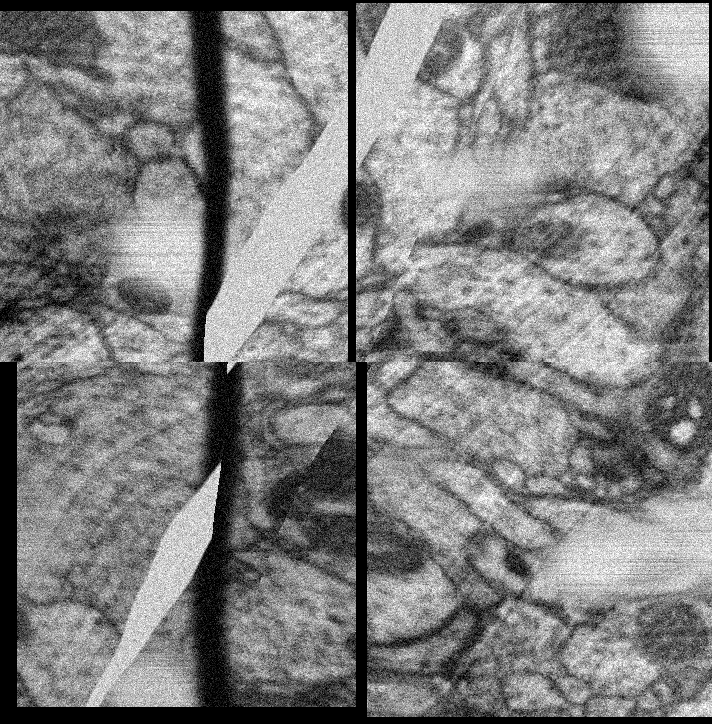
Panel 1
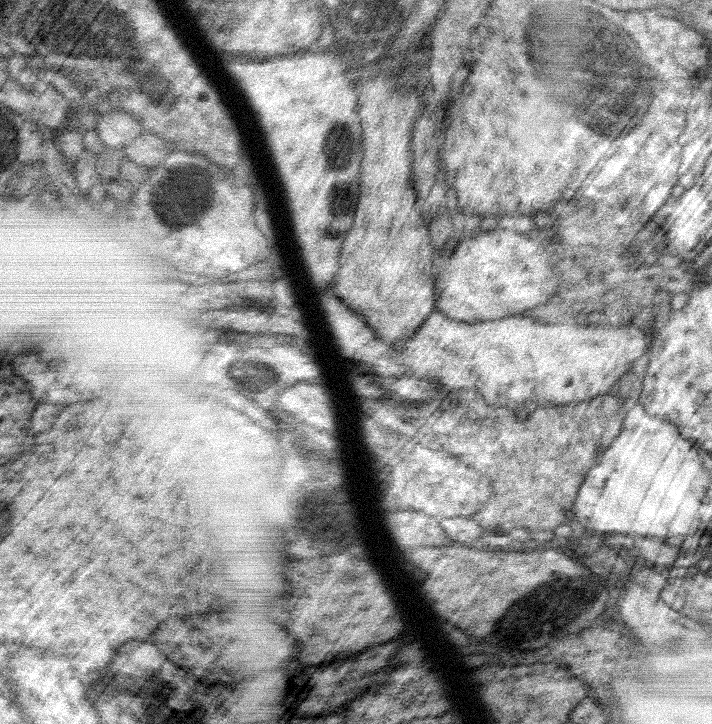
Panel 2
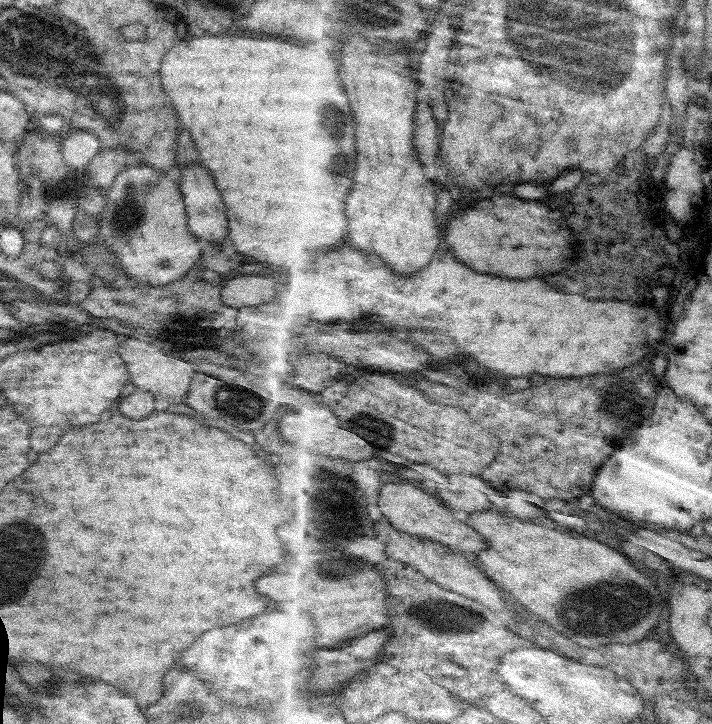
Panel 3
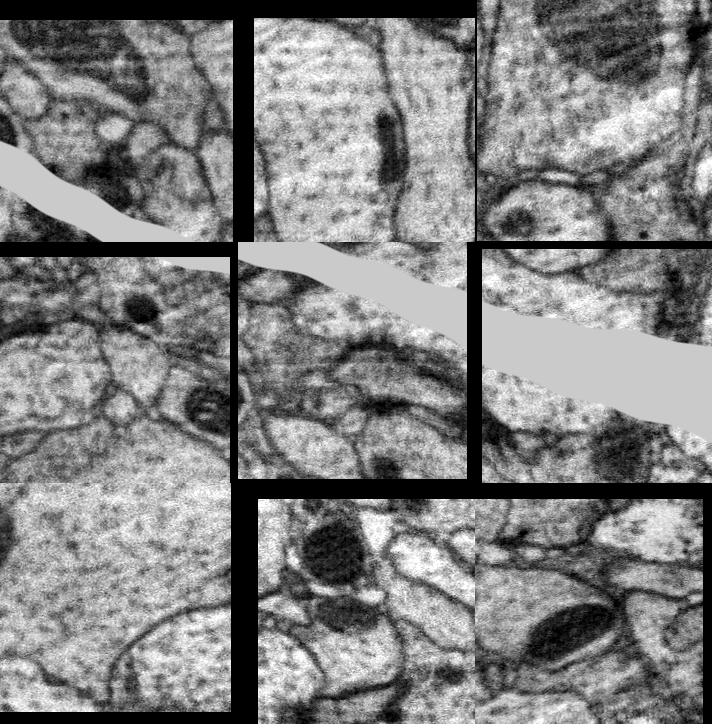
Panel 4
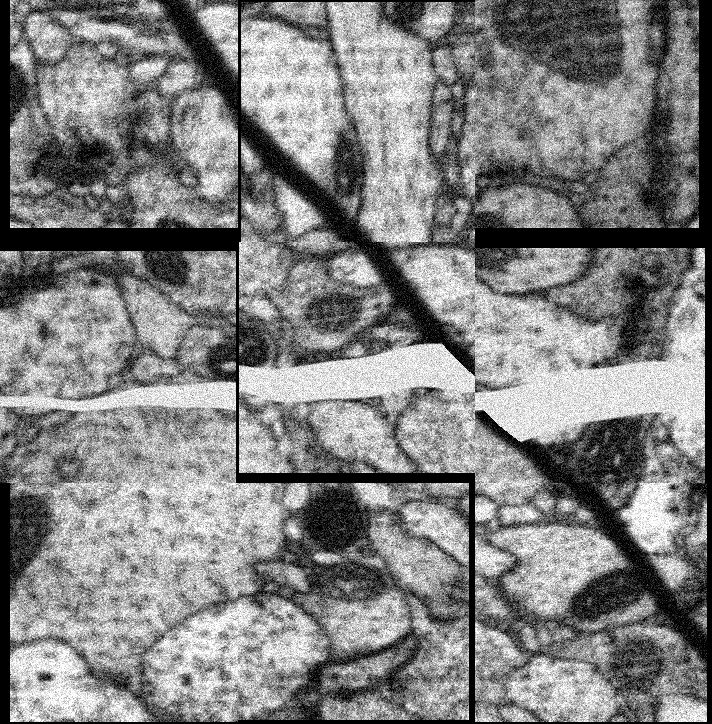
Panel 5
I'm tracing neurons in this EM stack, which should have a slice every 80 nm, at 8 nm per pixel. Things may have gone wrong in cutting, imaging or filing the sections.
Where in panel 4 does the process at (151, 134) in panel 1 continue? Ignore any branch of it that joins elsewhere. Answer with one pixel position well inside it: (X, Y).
(144, 138)

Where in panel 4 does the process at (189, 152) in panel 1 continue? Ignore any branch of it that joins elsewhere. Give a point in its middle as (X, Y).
(222, 166)

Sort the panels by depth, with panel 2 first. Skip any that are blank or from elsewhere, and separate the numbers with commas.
2, 3, 4, 5, 1

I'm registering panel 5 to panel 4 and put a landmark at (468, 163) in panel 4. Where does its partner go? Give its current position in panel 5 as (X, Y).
(424, 173)

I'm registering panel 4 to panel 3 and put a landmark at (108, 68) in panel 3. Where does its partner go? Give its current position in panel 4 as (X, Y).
(131, 53)

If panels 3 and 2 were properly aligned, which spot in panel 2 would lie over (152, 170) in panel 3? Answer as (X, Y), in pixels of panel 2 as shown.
(213, 157)

